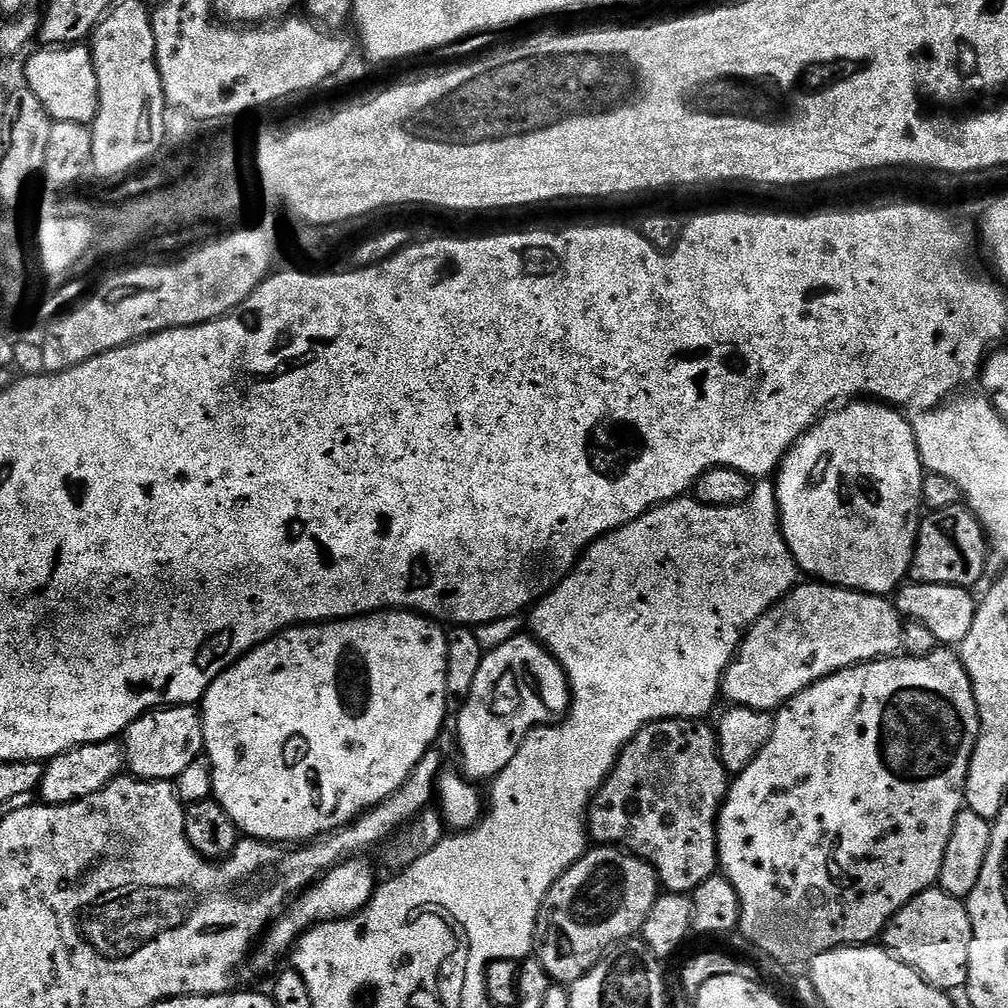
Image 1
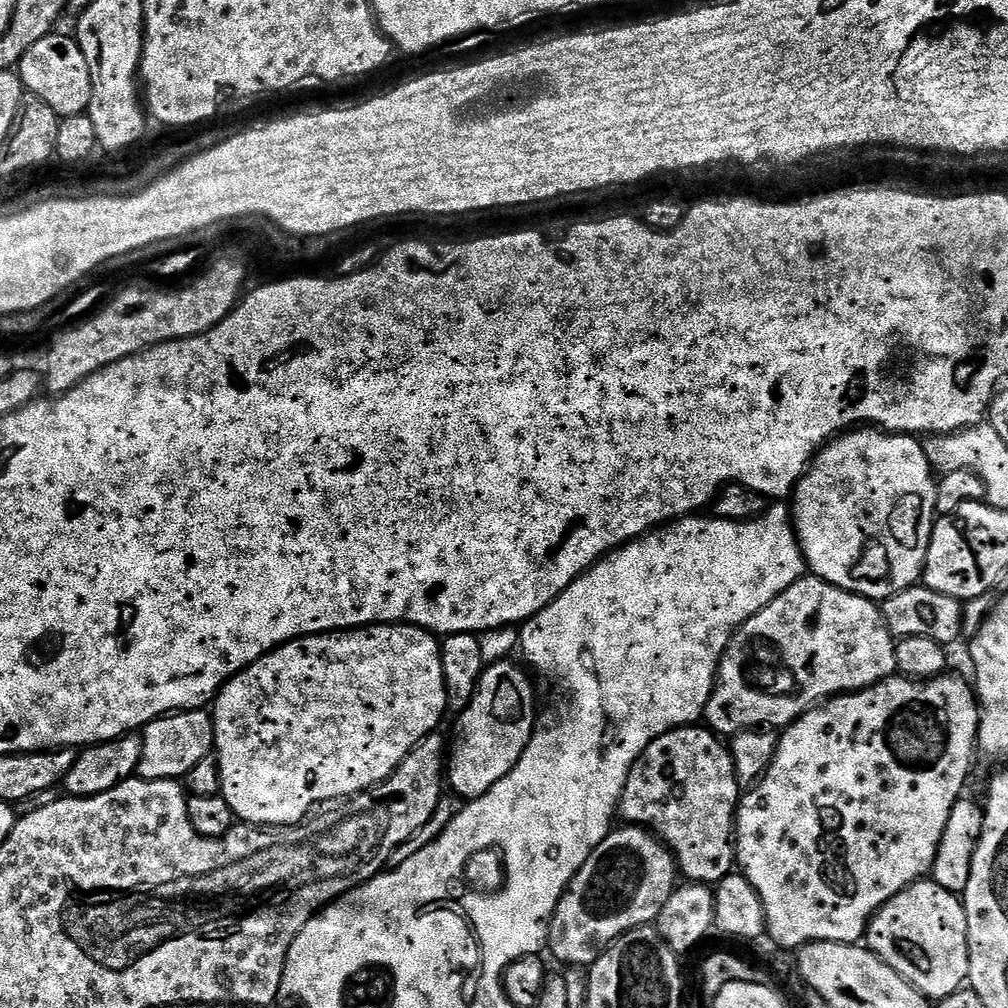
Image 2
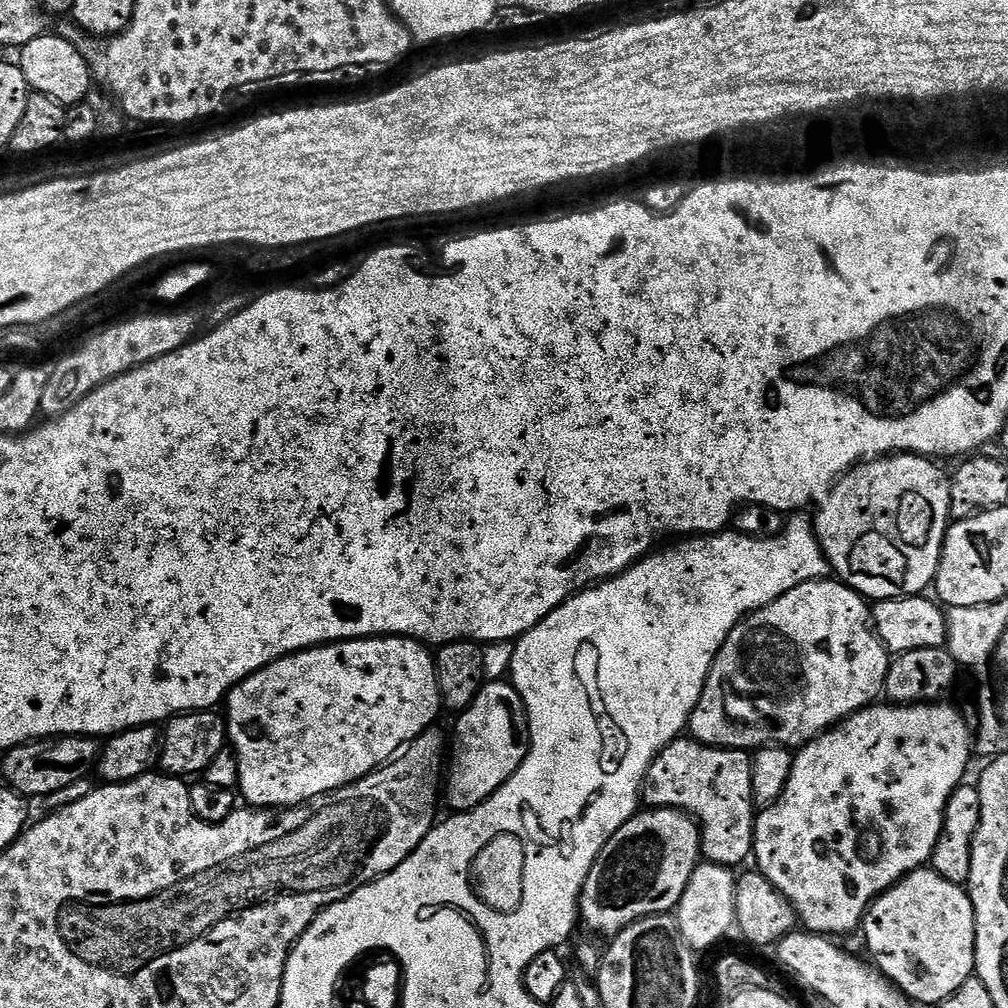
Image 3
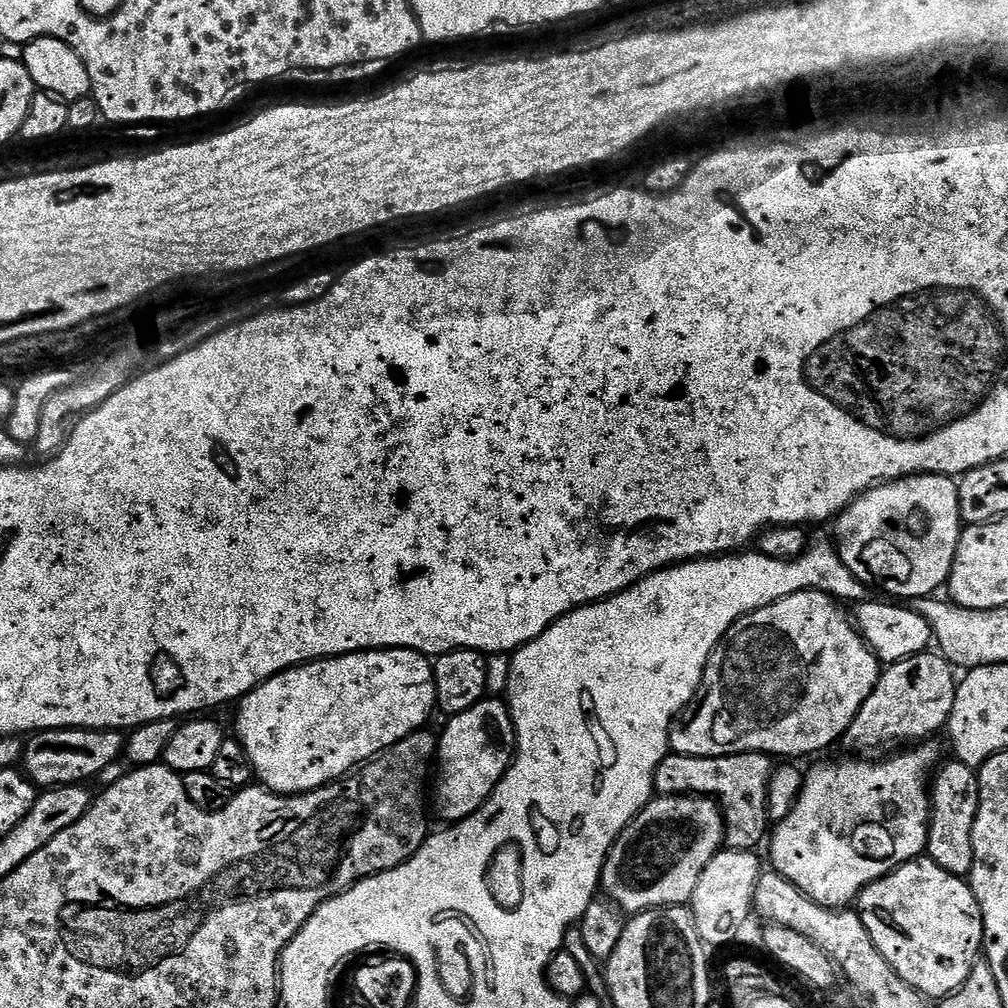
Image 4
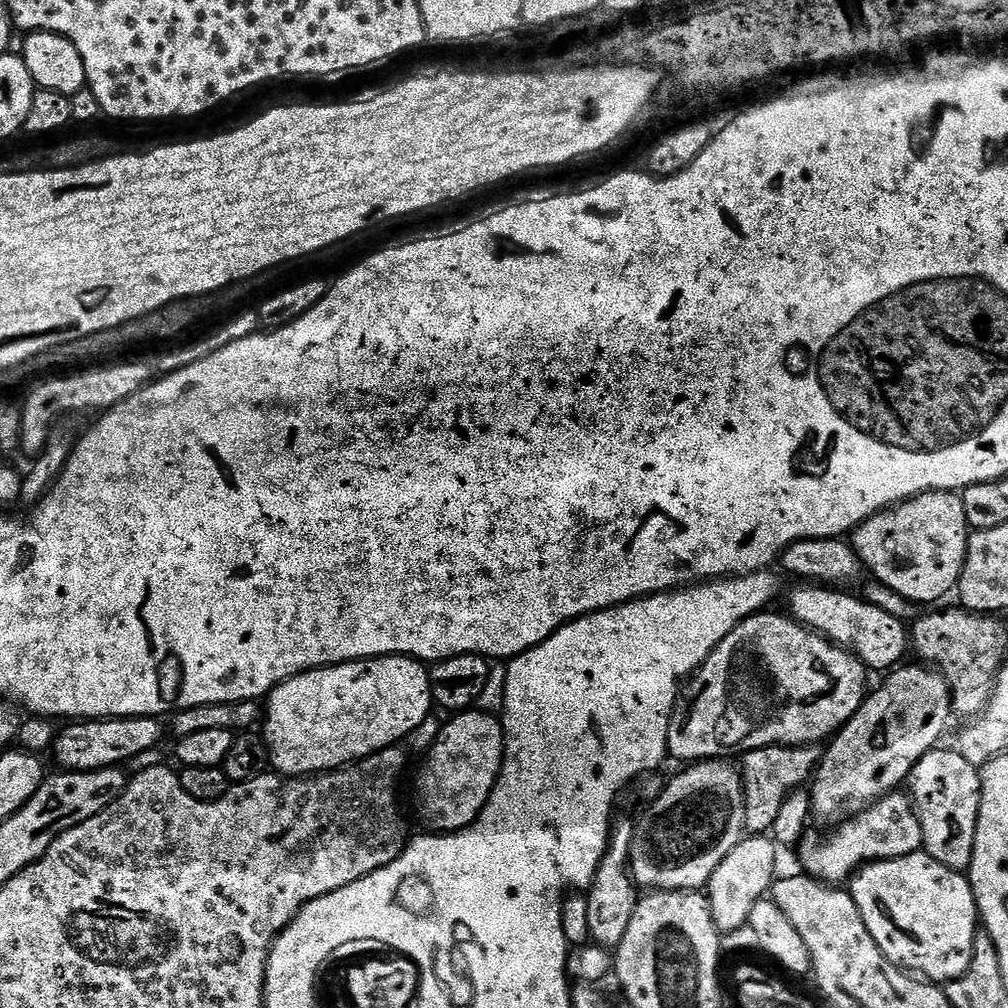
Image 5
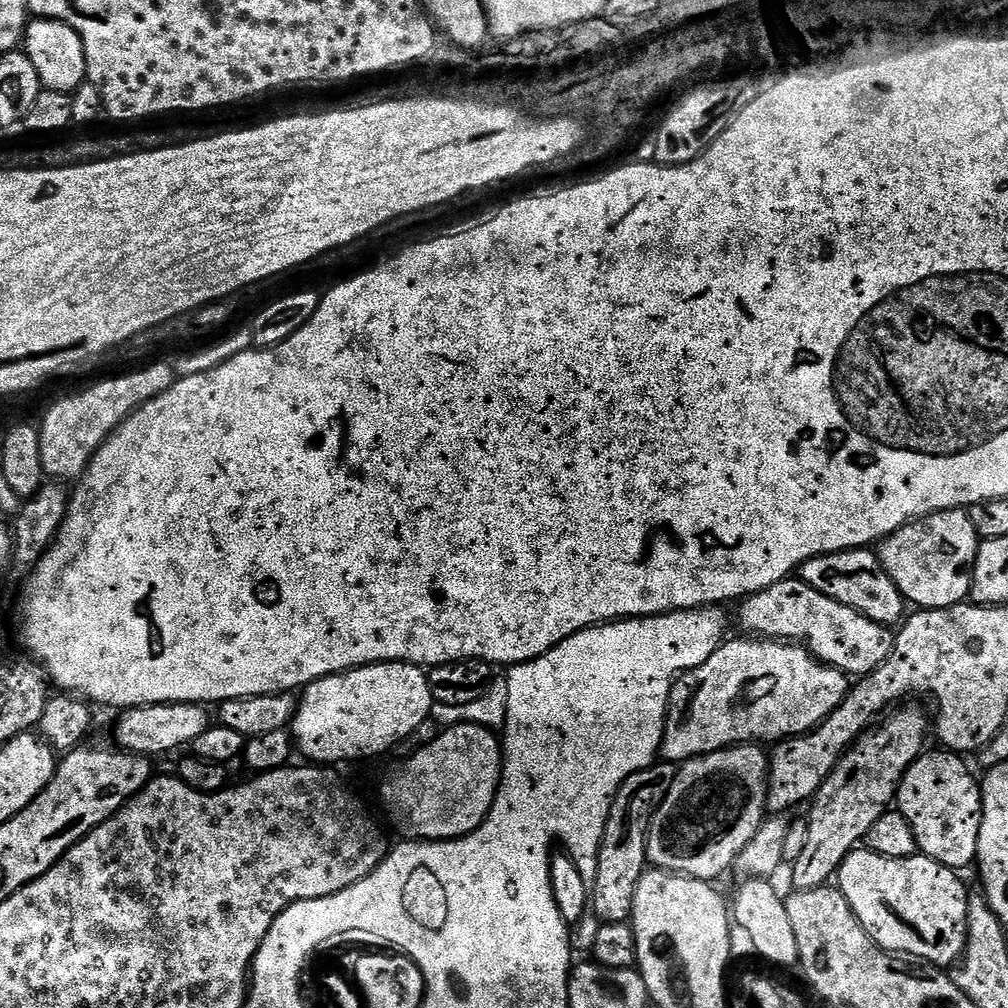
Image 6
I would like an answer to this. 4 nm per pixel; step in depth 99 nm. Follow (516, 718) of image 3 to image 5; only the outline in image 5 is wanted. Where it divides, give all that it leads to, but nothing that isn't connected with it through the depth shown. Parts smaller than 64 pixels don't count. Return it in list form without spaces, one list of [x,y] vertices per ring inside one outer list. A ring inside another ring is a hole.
[[[465,710],[455,713],[440,732],[428,765],[416,780],[420,816],[436,834],[451,834],[470,827],[487,806],[504,766],[504,726],[493,713]]]

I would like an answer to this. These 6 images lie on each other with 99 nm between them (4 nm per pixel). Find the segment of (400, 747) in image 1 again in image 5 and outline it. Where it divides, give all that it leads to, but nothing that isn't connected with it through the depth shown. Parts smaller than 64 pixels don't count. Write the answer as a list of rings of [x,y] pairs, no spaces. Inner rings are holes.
[[[378,656],[371,660],[351,660],[348,664],[332,664],[328,668],[315,668],[282,682],[268,693],[266,697],[268,708],[266,704],[262,712],[262,735],[268,745],[268,759],[271,767],[285,778],[289,776],[311,776],[355,765],[357,762],[363,761],[364,757],[372,755],[373,752],[380,752],[383,748],[399,745],[404,742],[400,740],[406,739],[415,728],[422,727],[424,719],[428,716],[428,711],[433,711],[434,701],[428,674],[429,669],[421,661],[413,660],[411,656]]]

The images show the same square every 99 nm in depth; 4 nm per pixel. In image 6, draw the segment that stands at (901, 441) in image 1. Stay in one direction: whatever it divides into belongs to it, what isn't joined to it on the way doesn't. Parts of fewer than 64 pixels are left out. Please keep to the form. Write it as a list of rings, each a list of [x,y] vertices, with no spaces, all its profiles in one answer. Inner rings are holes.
[[[951,508],[935,512],[904,524],[897,532],[879,541],[880,565],[890,574],[894,586],[905,601],[917,609],[953,608],[969,599],[972,590],[972,571],[982,540],[974,530],[967,511]]]

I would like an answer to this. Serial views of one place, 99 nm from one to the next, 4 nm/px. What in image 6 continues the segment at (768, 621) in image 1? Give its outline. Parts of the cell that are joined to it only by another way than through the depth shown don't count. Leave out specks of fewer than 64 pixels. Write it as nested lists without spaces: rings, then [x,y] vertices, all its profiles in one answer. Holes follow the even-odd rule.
[[[744,638],[748,640],[732,640],[725,639],[718,650],[714,650],[714,654],[710,654],[710,658],[706,658],[706,662],[702,666],[692,669],[691,672],[683,673],[673,683],[672,693],[668,699],[668,717],[664,720],[664,737],[660,743],[659,755],[668,762],[687,762],[693,760],[696,756],[705,756],[711,752],[717,752],[723,748],[731,748],[738,744],[750,744],[753,742],[764,742],[760,740],[773,740],[779,742],[785,738],[794,736],[802,736],[806,732],[818,728],[820,724],[831,714],[840,703],[844,701],[845,696],[850,691],[850,680],[843,672],[839,672],[836,668],[831,668],[829,664],[824,664],[821,660],[817,660],[807,648],[793,644],[791,642],[781,642],[779,640],[770,640],[767,638]]]

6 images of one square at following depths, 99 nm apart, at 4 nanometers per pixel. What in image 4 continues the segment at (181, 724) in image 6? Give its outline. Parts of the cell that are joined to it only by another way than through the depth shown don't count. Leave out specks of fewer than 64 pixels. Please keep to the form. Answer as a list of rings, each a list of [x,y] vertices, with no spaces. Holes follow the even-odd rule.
[[[52,728],[49,732],[37,732],[25,743],[22,771],[37,789],[64,788],[67,784],[83,785],[84,780],[100,776],[116,759],[124,756],[126,736],[123,731],[106,728]]]

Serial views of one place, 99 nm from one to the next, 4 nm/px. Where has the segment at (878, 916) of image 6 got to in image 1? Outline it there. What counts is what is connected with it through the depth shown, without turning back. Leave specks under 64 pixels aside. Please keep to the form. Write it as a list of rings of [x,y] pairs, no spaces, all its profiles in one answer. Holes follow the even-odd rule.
[[[939,887],[929,888],[899,908],[884,927],[882,944],[936,988],[953,990],[967,985],[972,945],[970,914],[965,901],[955,900]]]

